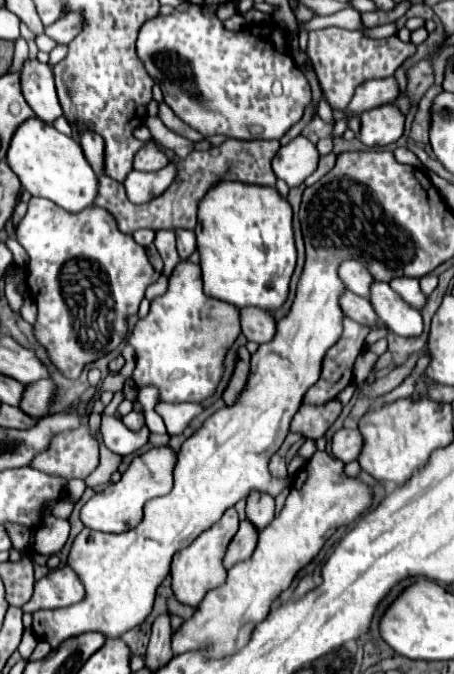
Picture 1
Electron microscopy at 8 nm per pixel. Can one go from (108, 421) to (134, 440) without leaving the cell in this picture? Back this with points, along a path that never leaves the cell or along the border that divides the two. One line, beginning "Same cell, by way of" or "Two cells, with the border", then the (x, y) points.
Same cell, by way of (121, 432)

